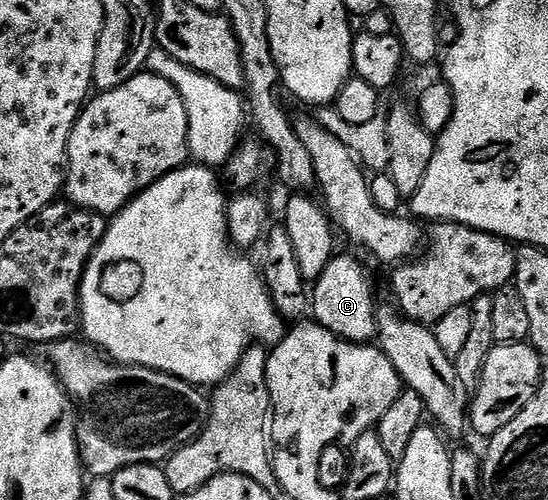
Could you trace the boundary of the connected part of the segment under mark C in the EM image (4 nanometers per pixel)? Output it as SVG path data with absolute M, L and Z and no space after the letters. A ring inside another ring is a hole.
M337 255L326 265L325 271L312 286L309 305L314 322L343 341L368 344L376 338L377 304L373 301L369 279L362 265L347 255Z

